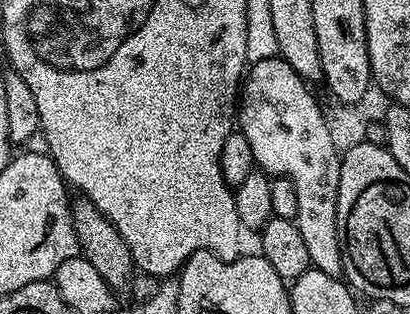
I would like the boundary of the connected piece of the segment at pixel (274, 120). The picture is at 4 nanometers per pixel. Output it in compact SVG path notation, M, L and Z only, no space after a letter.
M280 56L267 58L252 64L244 76L239 93L238 110L235 115L239 131L251 145L254 164L270 177L286 179L293 183L295 197L299 197L296 225L303 233L312 270L322 271L331 277L341 279L343 257L337 236L337 198L339 197L339 169L342 152L331 141L329 119L309 91L306 80L298 77L285 59Z

